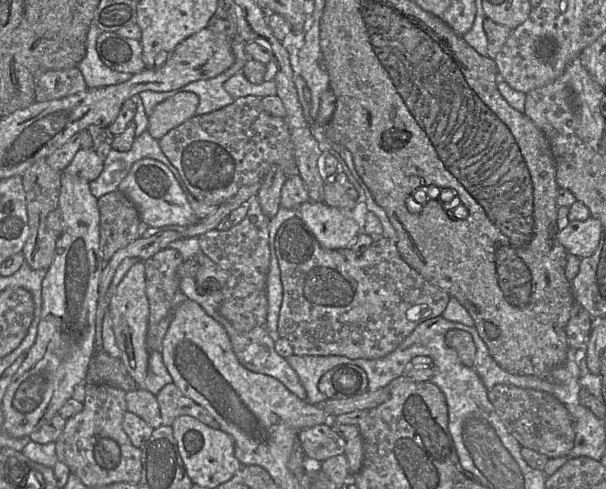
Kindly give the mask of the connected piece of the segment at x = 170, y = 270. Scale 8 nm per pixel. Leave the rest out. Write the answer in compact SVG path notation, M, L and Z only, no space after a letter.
M167 247L143 262L149 326L157 326L174 308L188 299L180 292L180 278L177 274L184 260L177 250Z

